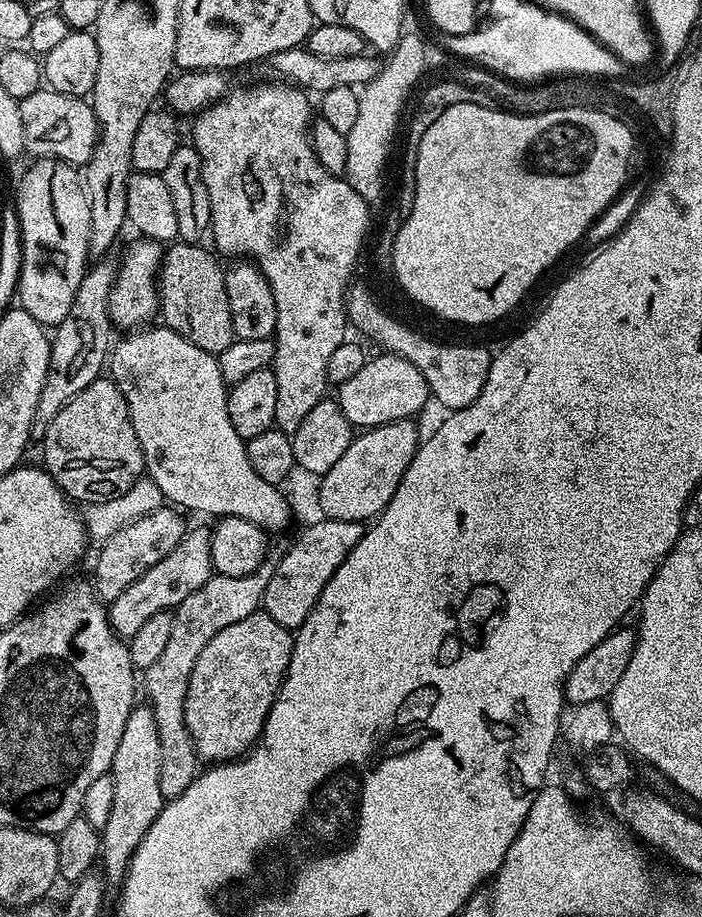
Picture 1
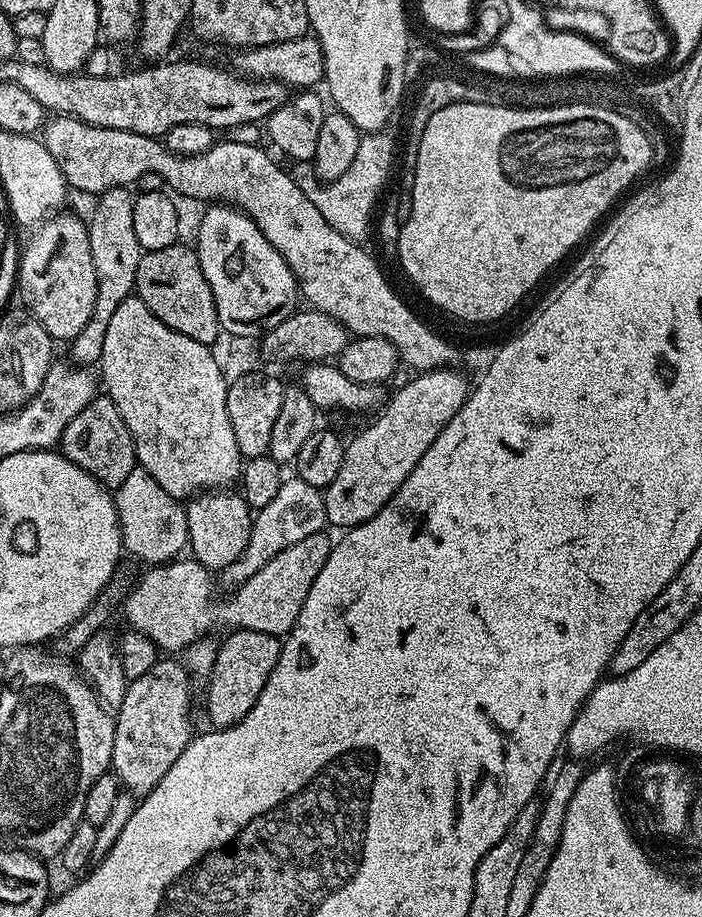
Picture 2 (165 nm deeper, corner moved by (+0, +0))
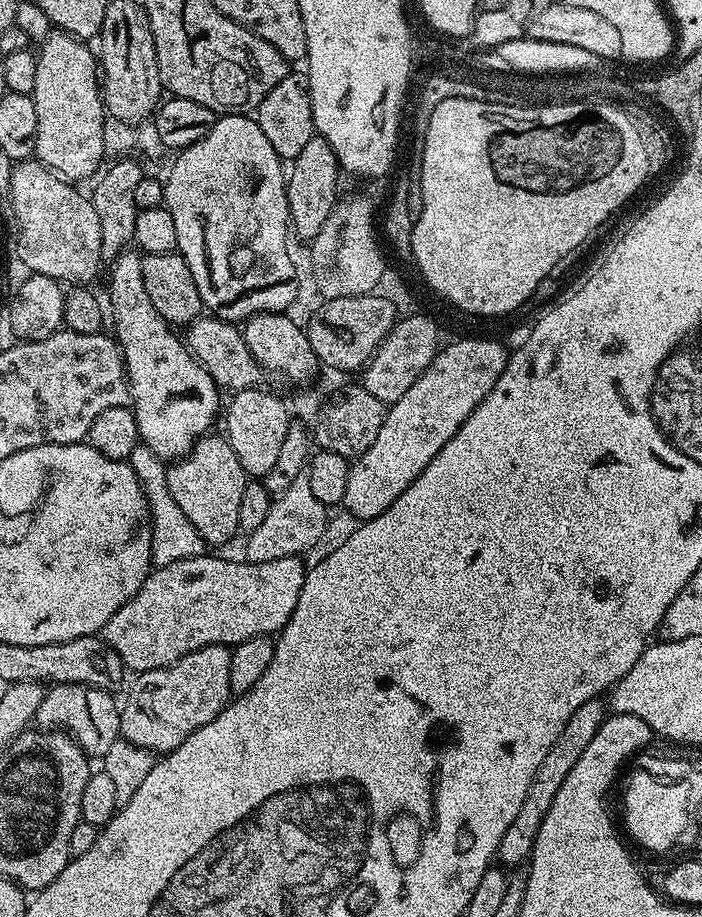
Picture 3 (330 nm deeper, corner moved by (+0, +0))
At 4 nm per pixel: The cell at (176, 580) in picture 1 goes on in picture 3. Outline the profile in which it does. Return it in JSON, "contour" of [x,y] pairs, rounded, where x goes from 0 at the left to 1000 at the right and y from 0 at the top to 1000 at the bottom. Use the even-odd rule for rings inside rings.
{"contour":[[[77,746],[67,751],[54,771],[50,788],[63,796],[90,796],[127,827],[145,827],[162,809],[172,806],[168,763],[152,750],[130,750],[127,746]]]}

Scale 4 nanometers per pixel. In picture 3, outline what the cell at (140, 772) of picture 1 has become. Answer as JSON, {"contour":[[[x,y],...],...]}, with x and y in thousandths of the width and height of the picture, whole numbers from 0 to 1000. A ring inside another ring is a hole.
{"contour":[[[323,702],[288,704],[254,722],[235,728],[221,728],[192,738],[182,760],[171,772],[171,800],[219,822],[248,819],[276,796],[293,792],[326,768],[332,758],[328,752],[328,718],[330,707]]]}

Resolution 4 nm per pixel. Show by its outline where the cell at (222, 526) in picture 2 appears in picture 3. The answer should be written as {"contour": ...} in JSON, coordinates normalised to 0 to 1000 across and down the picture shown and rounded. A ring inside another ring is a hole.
{"contour":[[[298,473],[285,477],[264,497],[238,507],[234,525],[242,543],[254,547],[254,556],[276,573],[292,594],[319,593],[342,580],[339,559],[345,534],[350,534],[355,520],[339,504],[339,495],[326,486],[318,474]]]}

